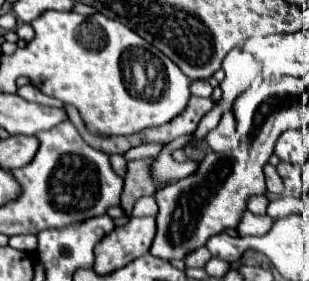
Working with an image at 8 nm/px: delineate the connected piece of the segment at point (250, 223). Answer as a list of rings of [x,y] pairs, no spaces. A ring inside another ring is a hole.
[[[247,211],[245,217],[241,217],[241,223],[237,225],[237,233],[239,233],[239,237],[249,237],[249,235],[261,237],[271,229],[271,223],[273,223],[271,217],[267,217],[267,215],[257,217]]]

